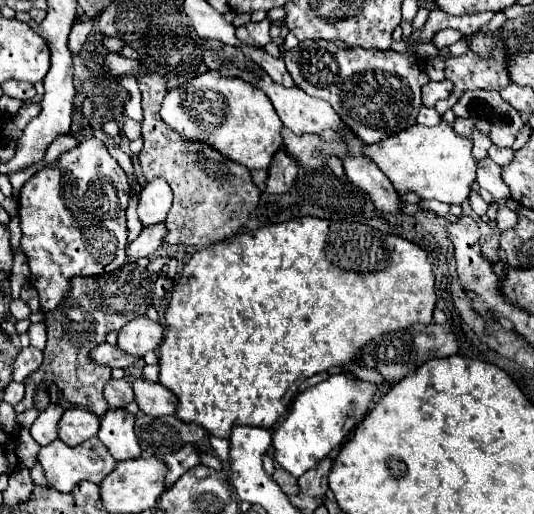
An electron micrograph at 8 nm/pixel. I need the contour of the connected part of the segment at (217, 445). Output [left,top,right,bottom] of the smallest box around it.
[209,435,229,461]

